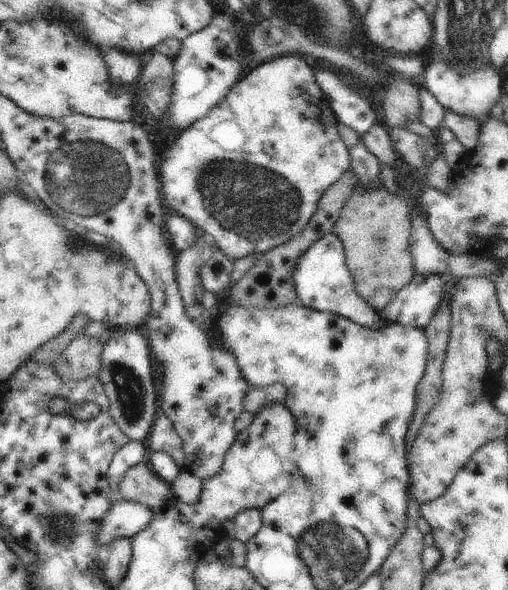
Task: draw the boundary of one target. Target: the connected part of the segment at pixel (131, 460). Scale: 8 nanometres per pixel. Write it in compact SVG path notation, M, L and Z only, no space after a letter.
M130 441L114 455L107 472L112 494L112 505L122 499L119 496L119 484L126 471L131 469L132 466L136 466L139 462L146 461L144 452L146 452L146 448L144 448L142 441Z

